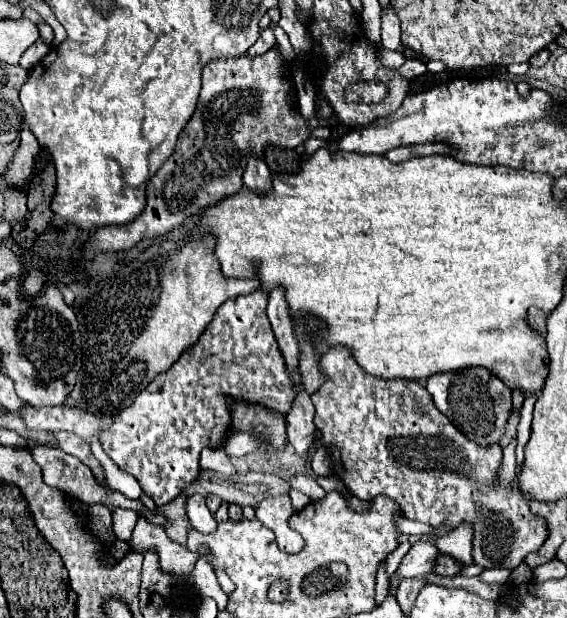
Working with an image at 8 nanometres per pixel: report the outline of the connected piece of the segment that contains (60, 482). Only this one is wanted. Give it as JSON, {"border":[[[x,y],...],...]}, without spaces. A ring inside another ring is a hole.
{"border":[[[36,446],[36,448],[32,448],[30,450],[32,452],[32,456],[34,456],[34,460],[40,464],[40,468],[44,468],[42,470],[42,474],[44,474],[44,482],[46,484],[50,484],[50,486],[56,486],[56,488],[60,488],[60,490],[64,490],[66,494],[72,494],[76,500],[80,500],[80,502],[84,502],[86,506],[92,506],[92,504],[98,504],[98,502],[102,502],[102,504],[106,504],[108,508],[126,508],[131,510],[138,510],[146,516],[146,520],[150,522],[150,524],[156,524],[156,526],[162,526],[162,528],[166,528],[166,518],[164,516],[156,516],[154,512],[150,512],[144,504],[139,500],[132,500],[130,498],[126,498],[124,494],[120,494],[120,492],[110,492],[108,488],[102,488],[102,486],[98,486],[98,482],[94,480],[94,476],[92,476],[92,472],[78,460],[78,458],[74,458],[74,456],[70,456],[70,454],[66,454],[66,452],[62,452],[60,448],[54,448],[54,446]]]}

